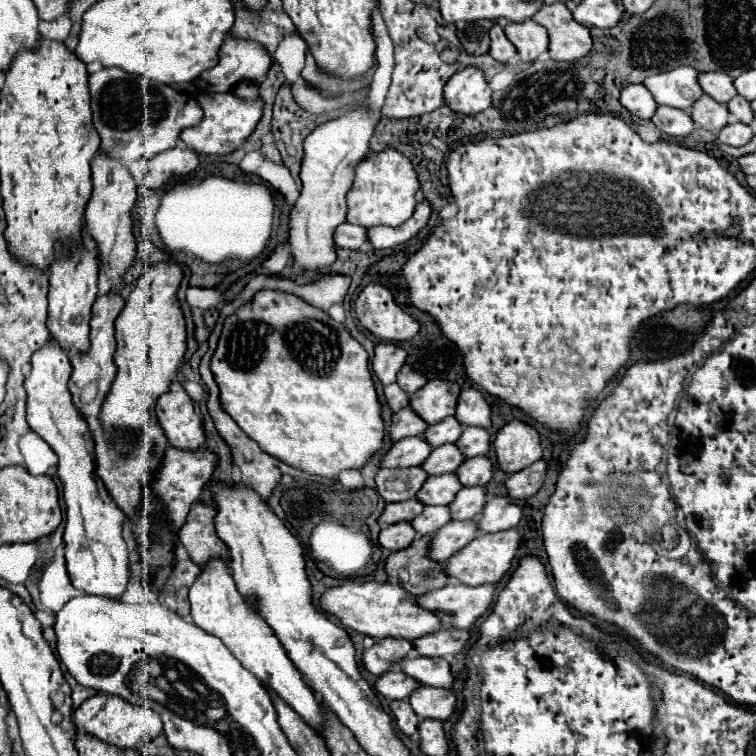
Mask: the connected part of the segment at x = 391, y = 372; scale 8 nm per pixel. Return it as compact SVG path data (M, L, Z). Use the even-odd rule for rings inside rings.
M378 343L376 355L372 359L372 371L380 379L382 385L390 385L396 381L396 373L406 361L406 351L392 343Z

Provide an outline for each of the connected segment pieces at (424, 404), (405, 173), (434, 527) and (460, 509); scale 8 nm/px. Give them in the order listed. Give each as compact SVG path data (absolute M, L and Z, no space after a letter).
M432 379L424 385L424 389L418 389L410 397L410 407L418 417L422 417L428 425L442 421L444 417L454 415L456 401L460 395L458 383Z
M382 155L382 157L366 157L360 165L356 165L356 177L352 189L346 195L348 211L346 221L354 225L370 227L385 225L398 227L408 217L412 217L416 207L416 193L420 191L420 183L416 171L408 157L400 155Z
M446 505L426 507L424 513L420 513L420 517L412 519L412 527L422 537L422 535L434 535L448 521L450 521L450 509Z
M462 487L460 493L456 493L452 505L452 519L454 521L470 521L476 515L482 513L486 503L486 493L484 487Z

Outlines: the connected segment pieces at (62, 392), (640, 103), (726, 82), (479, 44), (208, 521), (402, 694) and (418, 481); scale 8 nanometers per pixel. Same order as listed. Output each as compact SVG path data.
M48 339L44 347L40 347L30 361L30 373L24 379L26 389L26 419L28 425L54 449L58 455L58 477L64 483L64 501L66 501L66 529L64 529L64 543L66 543L66 567L72 579L72 585L88 595L102 595L118 599L130 581L130 551L124 541L124 521L126 515L118 509L118 505L108 495L104 483L96 475L96 455L94 455L94 439L92 431L88 429L82 413L72 403L72 395L68 391L68 379L72 373L70 357L56 345L56 341Z
M628 85L620 91L618 101L622 107L626 107L630 113L634 113L640 119L650 119L656 111L656 101L648 93L644 85Z
M714 71L714 73L698 73L698 81L700 81L700 87L706 95L710 95L714 101L718 103L728 103L734 95L736 95L736 89L734 89L734 83L732 79L728 77L728 73L724 71Z
M472 21L472 23L458 25L456 35L458 35L464 51L470 55L488 53L488 47L490 47L488 31L492 25L494 25L494 21Z
M198 501L198 505L192 505L188 513L184 531L178 533L178 541L198 565L204 565L212 557L226 557L228 553L228 547L216 535L214 515L216 509L212 505Z
M390 669L390 673L380 675L374 683L374 689L386 699L408 699L416 687L420 687L420 683L416 683L412 677L404 677L400 669Z
M422 467L408 469L380 469L376 473L376 489L384 501L406 501L416 497L418 489L426 481Z

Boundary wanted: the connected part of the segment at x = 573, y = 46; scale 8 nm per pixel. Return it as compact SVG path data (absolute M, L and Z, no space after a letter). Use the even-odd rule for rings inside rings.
M566 3L546 5L532 19L548 29L548 53L554 61L576 61L592 49L590 29L574 21Z

